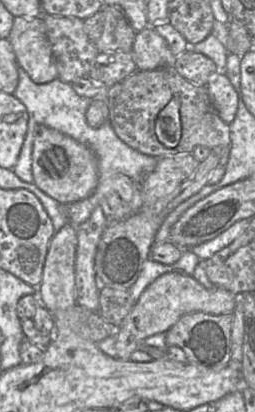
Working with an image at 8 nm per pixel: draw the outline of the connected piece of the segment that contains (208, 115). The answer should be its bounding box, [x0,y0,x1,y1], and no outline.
[105,66,230,158]

